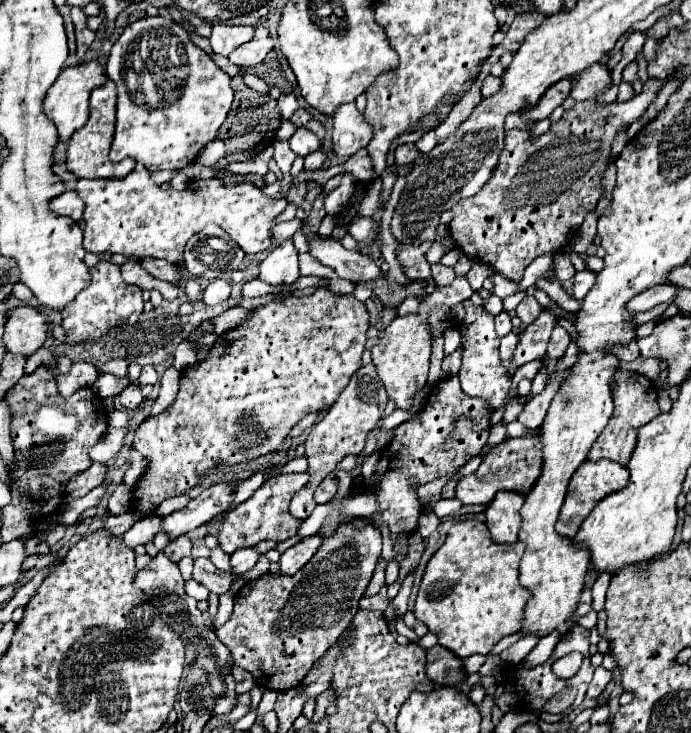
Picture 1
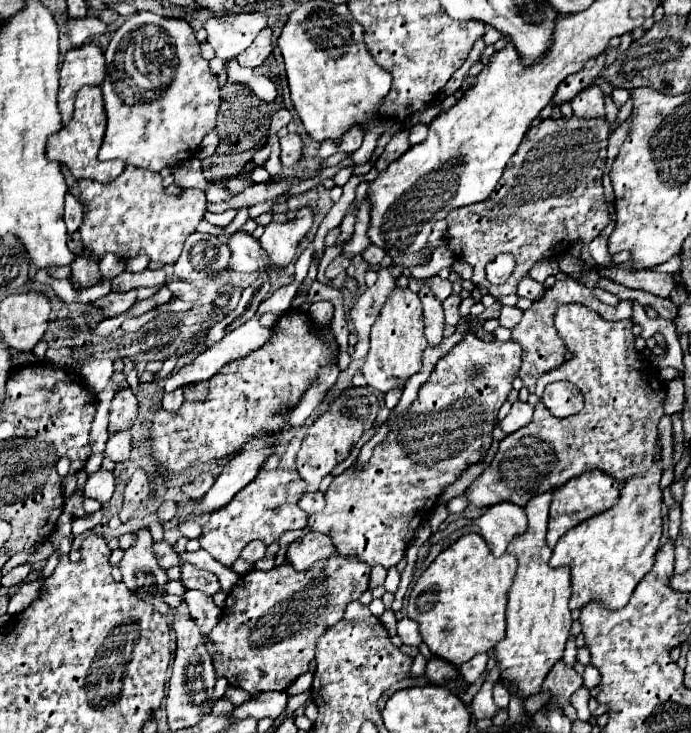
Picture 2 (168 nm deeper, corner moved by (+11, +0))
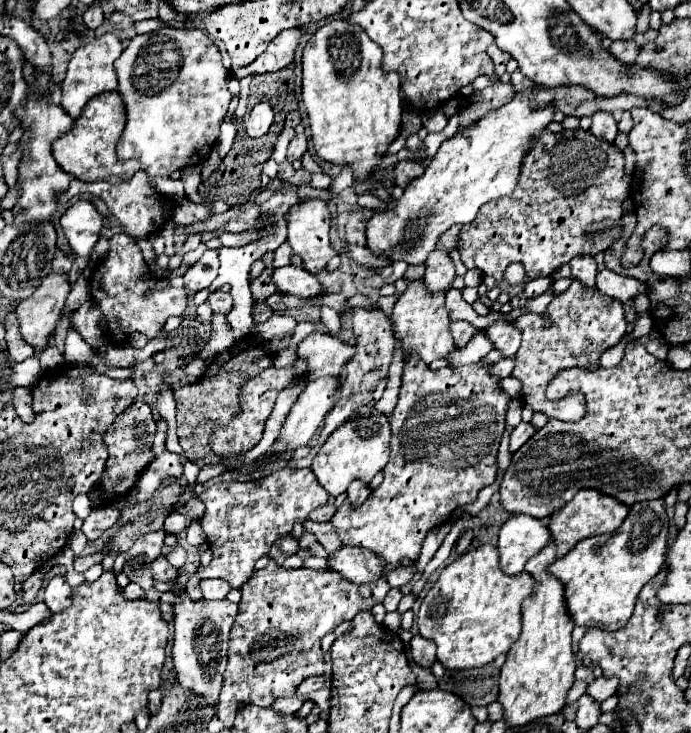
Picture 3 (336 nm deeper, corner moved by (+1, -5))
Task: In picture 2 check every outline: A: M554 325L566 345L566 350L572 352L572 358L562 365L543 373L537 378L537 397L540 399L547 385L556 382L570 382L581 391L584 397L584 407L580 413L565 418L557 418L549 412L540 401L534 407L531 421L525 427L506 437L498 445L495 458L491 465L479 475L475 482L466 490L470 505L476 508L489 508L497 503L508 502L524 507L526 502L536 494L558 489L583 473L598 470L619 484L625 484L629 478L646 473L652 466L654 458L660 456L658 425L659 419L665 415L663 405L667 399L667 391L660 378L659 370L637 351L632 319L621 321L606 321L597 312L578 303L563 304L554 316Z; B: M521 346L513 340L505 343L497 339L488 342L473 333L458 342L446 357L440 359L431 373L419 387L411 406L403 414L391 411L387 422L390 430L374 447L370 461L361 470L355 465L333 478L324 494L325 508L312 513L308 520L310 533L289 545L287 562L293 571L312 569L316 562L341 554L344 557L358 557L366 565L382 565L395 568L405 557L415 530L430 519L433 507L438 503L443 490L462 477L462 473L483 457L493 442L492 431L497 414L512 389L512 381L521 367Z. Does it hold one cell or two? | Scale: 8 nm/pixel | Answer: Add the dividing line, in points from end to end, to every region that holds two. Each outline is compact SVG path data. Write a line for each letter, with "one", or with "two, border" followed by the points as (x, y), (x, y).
A: one
B: two, border (311, 531), (315, 530), (327, 535), (338, 553)

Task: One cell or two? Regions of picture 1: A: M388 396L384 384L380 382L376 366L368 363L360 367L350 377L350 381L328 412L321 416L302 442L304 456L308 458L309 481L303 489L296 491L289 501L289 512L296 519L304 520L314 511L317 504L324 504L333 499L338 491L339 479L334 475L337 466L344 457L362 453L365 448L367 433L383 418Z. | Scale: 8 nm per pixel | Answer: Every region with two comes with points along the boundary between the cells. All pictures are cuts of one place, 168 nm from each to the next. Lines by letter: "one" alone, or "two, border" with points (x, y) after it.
A: two, border (333, 472), (330, 472), (314, 489), (313, 498), (317, 503)

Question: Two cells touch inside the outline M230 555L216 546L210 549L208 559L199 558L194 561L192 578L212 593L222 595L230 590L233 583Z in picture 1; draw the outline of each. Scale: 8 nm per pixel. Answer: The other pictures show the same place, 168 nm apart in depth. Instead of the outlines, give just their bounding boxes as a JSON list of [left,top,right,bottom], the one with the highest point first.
[[210,546,232,575],[192,558,233,596]]

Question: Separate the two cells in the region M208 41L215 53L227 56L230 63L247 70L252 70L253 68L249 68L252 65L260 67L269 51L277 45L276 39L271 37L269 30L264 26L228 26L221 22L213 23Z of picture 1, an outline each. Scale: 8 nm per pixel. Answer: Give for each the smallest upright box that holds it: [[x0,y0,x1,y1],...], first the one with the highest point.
[[208,22,255,56],[227,26,277,70]]

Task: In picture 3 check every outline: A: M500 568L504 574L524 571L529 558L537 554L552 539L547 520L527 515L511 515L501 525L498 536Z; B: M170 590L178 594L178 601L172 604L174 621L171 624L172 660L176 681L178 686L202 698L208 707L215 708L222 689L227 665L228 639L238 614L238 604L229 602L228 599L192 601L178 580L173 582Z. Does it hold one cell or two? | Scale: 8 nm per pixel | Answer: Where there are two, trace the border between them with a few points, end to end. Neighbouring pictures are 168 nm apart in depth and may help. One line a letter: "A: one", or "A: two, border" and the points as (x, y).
A: one
B: one

